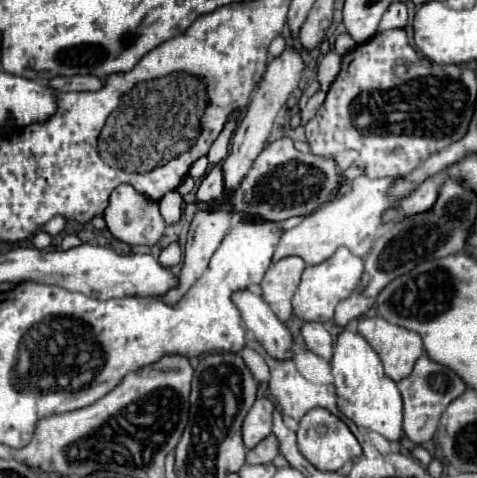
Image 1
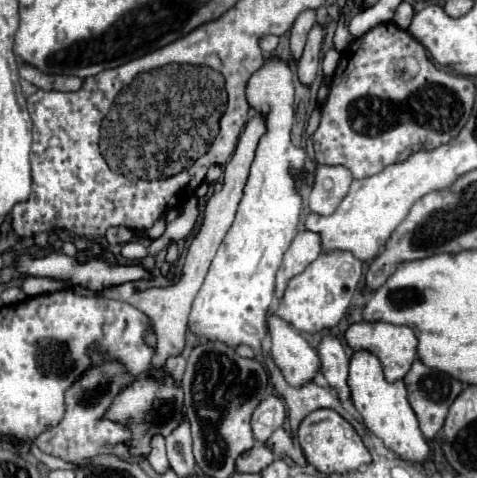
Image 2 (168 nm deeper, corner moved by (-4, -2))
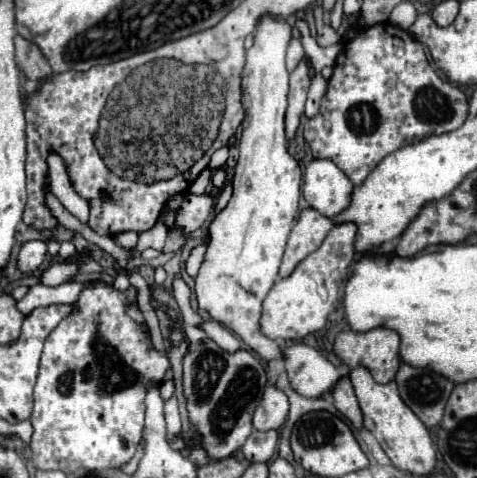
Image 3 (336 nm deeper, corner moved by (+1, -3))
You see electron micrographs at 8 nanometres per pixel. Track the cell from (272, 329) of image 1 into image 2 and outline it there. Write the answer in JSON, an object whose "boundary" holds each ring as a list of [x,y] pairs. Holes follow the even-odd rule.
{"boundary":[[[268,316],[268,332],[272,338],[272,358],[292,386],[304,386],[322,372],[318,352],[282,318]]]}

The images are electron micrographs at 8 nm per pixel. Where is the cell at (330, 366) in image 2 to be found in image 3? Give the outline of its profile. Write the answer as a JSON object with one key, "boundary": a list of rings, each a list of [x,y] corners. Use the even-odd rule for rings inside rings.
{"boundary":[[[341,377],[335,387],[331,389],[331,397],[333,397],[333,403],[335,407],[357,427],[361,429],[363,427],[363,419],[361,419],[361,409],[357,405],[357,397],[353,393],[353,385],[349,381],[349,377]]]}

